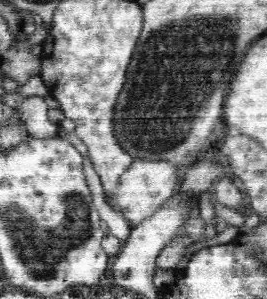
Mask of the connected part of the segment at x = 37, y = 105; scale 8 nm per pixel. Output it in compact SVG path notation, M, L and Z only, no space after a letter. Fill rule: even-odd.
M30 96L20 106L27 122L27 135L30 138L56 138L60 125L52 124L49 119L49 108L42 96Z

